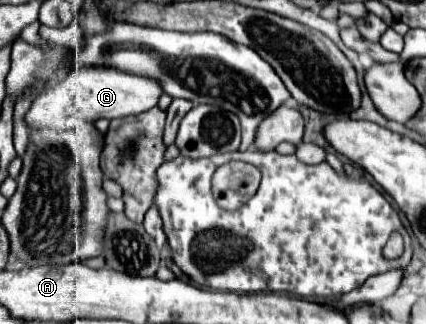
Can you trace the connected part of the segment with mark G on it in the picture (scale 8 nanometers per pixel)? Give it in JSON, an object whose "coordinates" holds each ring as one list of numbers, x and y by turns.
{"coordinates":[[77,68,71,70,61,82,53,88,47,88,41,96,35,98,29,112,25,114,25,124,29,130,53,128,65,130,65,122,79,120,95,122,99,118,125,118,141,114,153,106,163,92,153,84,153,80,143,80,141,76,125,76,123,72,113,72,113,68]]}

